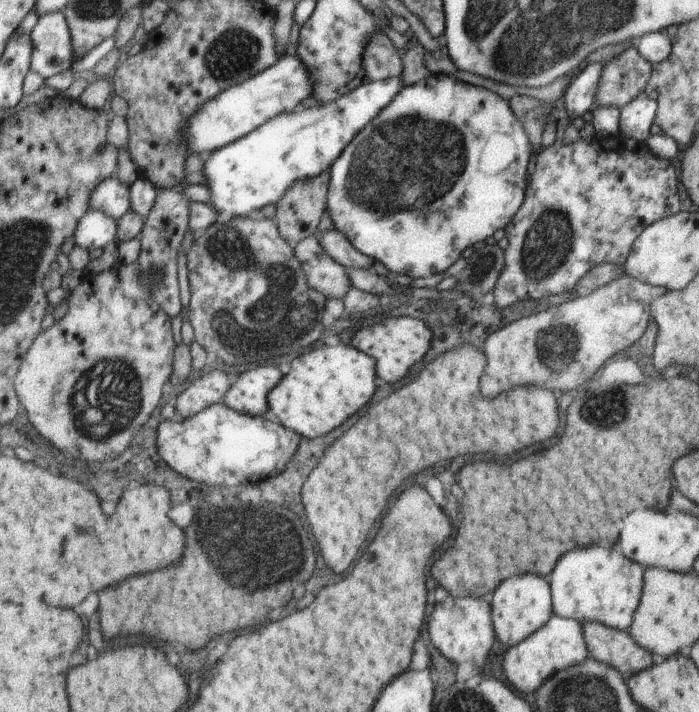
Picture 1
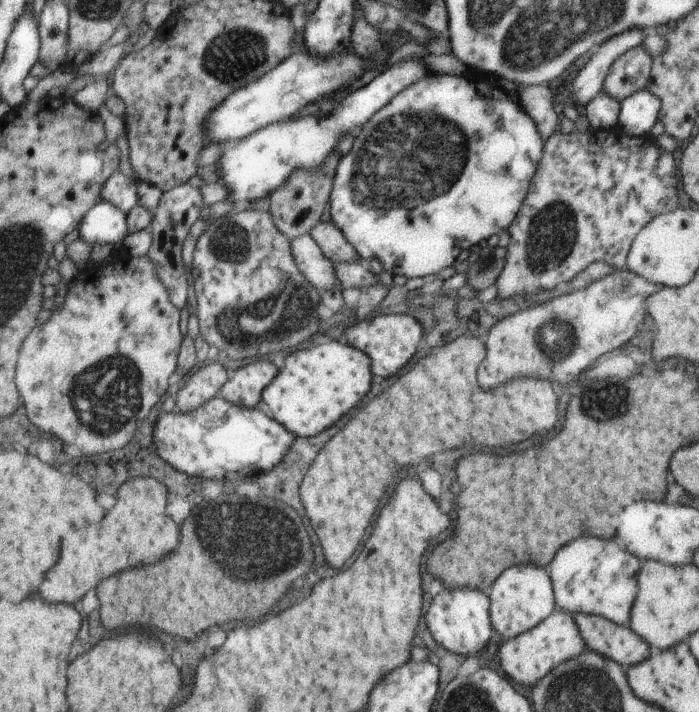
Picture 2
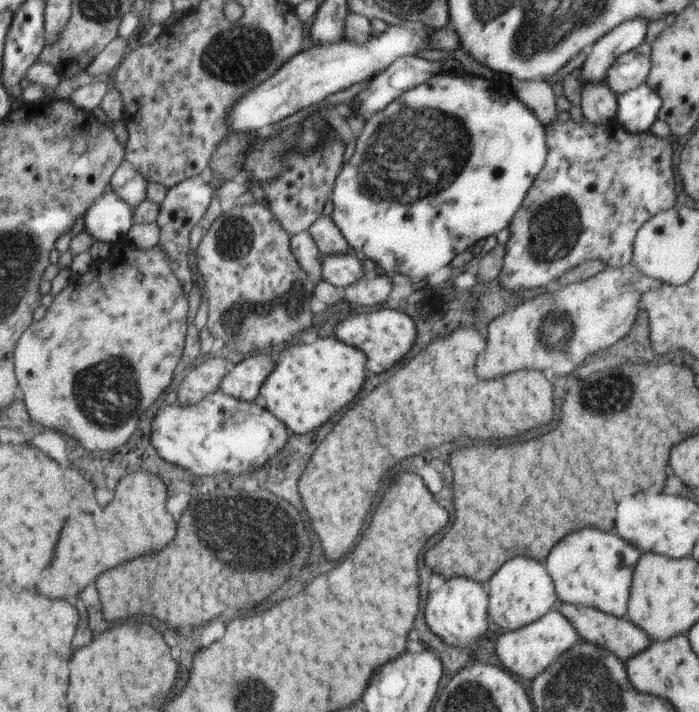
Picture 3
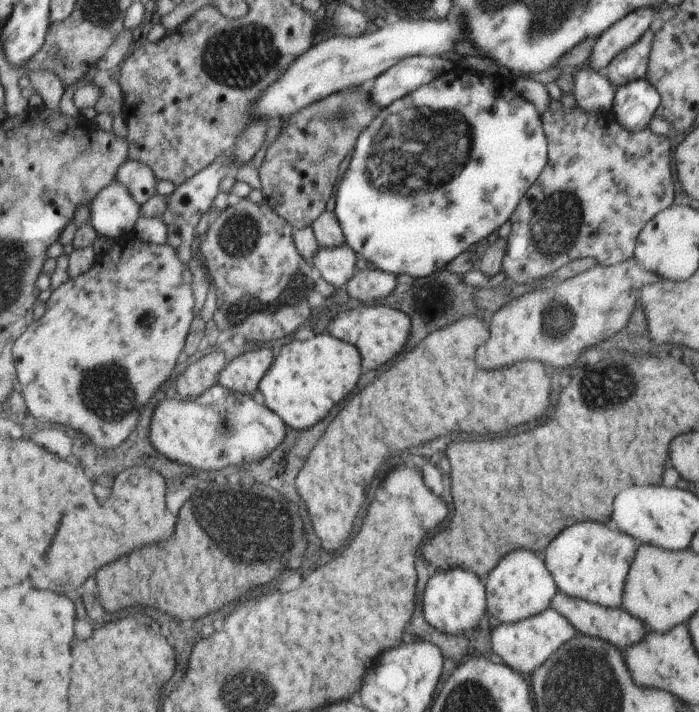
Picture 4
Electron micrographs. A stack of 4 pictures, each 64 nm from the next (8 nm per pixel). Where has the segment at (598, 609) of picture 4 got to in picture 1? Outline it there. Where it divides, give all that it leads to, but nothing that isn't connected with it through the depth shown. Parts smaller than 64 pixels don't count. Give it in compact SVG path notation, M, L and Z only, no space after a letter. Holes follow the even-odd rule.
M583 622L583 638L587 642L587 652L593 660L623 672L625 676L635 676L653 666L651 652L643 650L629 632L619 632L607 628L599 622Z

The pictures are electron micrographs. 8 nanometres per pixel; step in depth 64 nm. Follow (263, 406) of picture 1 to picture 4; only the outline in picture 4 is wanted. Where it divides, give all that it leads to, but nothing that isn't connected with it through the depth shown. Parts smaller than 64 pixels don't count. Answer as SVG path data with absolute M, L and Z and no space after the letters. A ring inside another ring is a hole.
M255 348L239 354L219 372L219 386L251 396L263 382L263 376L267 376L267 368L271 368L271 364L273 354L267 348Z

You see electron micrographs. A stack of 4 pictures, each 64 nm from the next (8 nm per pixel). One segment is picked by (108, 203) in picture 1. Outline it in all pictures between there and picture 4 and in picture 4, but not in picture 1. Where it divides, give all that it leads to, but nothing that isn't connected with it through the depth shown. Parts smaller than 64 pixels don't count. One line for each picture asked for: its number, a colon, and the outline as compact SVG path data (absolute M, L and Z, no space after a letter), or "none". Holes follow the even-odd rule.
2: M115 172L103 184L101 198L103 198L103 202L107 202L107 204L111 204L111 206L115 206L127 214L139 202L139 198L135 194L135 184L137 184L137 178L127 178L121 172Z
3: M123 162L123 168L113 172L107 190L115 194L119 200L123 200L129 208L135 208L145 200L145 186L147 180L139 172L135 172L129 162Z
4: M127 160L127 164L119 168L119 176L115 176L115 182L125 186L125 190L139 206L155 196L157 178L153 176L153 170L139 160Z

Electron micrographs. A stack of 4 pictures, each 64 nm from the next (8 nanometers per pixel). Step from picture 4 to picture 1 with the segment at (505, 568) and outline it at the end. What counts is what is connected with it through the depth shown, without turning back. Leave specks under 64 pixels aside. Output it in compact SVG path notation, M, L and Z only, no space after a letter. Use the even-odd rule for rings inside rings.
M513 576L507 578L491 594L491 618L495 620L495 638L503 648L513 648L543 628L553 616L551 586L537 576Z

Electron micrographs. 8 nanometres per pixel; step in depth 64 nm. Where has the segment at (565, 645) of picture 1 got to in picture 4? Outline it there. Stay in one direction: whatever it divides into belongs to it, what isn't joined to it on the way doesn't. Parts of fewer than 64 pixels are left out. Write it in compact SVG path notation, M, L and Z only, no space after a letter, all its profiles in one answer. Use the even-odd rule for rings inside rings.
M549 608L539 612L539 616L529 616L527 620L509 624L499 622L499 626L489 632L487 642L491 652L495 652L495 656L501 658L505 666L515 672L531 674L535 668L543 668L543 664L547 664L547 660L551 660L551 656L555 656L555 652L559 652L559 648L563 648L563 644L567 644L567 640L571 640L573 636L575 626L571 626L571 622L563 618L563 614Z

